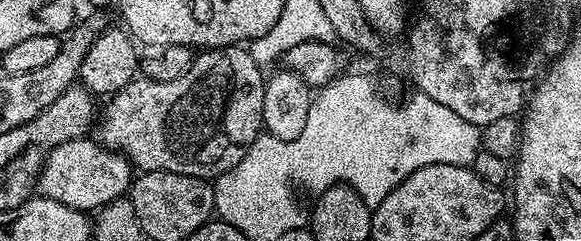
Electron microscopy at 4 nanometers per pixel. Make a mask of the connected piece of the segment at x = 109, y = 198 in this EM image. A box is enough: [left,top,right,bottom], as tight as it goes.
[37,137,133,213]

